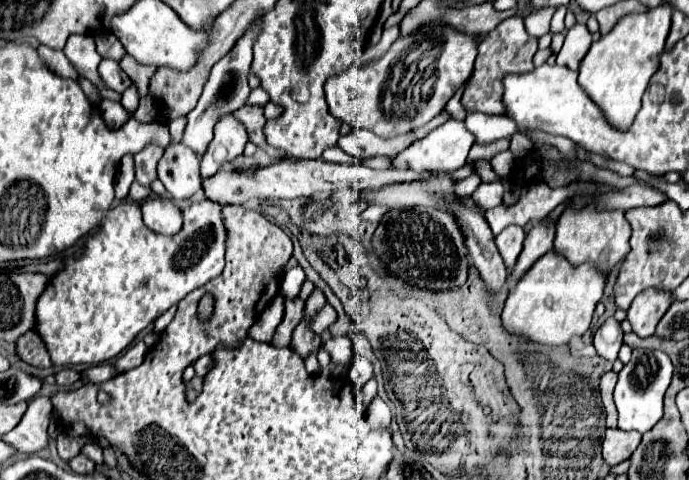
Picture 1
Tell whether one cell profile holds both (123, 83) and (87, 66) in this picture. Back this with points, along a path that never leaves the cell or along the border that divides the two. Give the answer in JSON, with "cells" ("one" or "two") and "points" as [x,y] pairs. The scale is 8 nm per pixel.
{"cells":"two","points":[[104,58],[100,62],[98,68],[100,76],[103,78],[104,84],[108,85],[108,88],[111,88],[113,91],[122,94]]}

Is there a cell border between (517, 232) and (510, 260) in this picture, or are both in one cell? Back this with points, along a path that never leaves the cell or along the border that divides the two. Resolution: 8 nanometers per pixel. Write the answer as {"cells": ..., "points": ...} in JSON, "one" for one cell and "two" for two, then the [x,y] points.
{"cells":"one","points":[[515,245]]}

